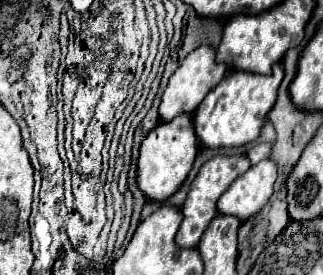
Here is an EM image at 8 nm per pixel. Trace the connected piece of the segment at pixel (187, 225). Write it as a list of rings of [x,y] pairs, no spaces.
[[[214,156],[210,158],[198,172],[198,176],[192,180],[190,184],[190,192],[186,196],[186,202],[182,206],[182,214],[184,214],[184,220],[180,224],[180,230],[176,234],[176,246],[180,248],[196,248],[196,244],[200,242],[208,222],[218,214],[216,210],[216,202],[218,198],[228,190],[228,186],[238,178],[242,176],[246,170],[250,168],[250,162],[246,156]]]

